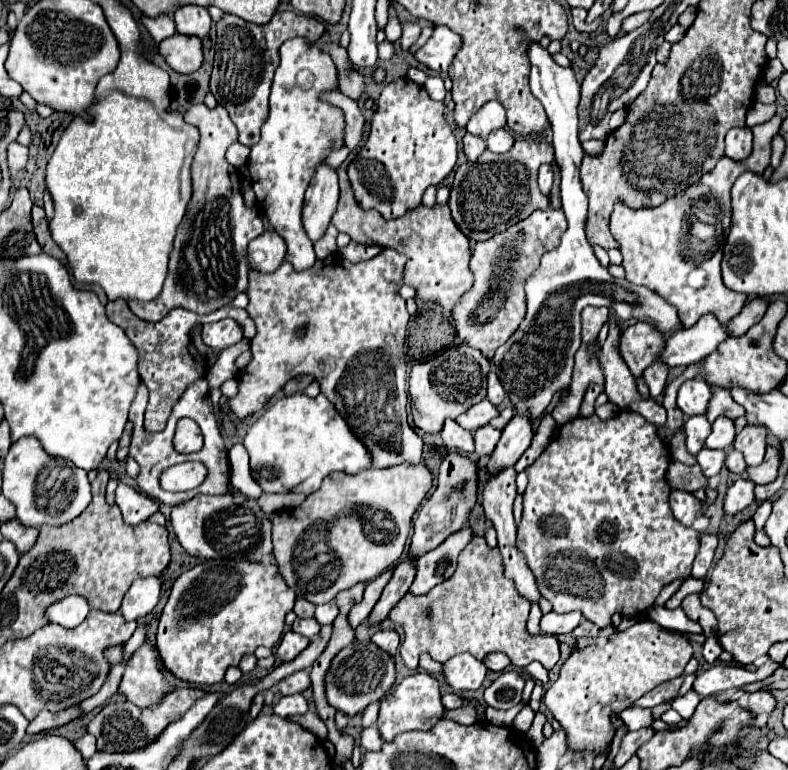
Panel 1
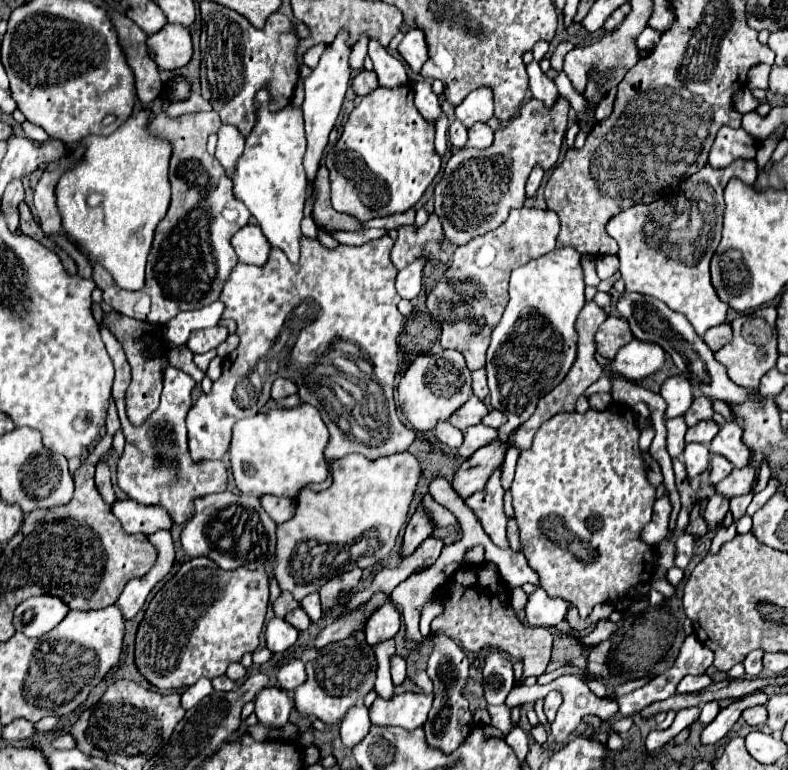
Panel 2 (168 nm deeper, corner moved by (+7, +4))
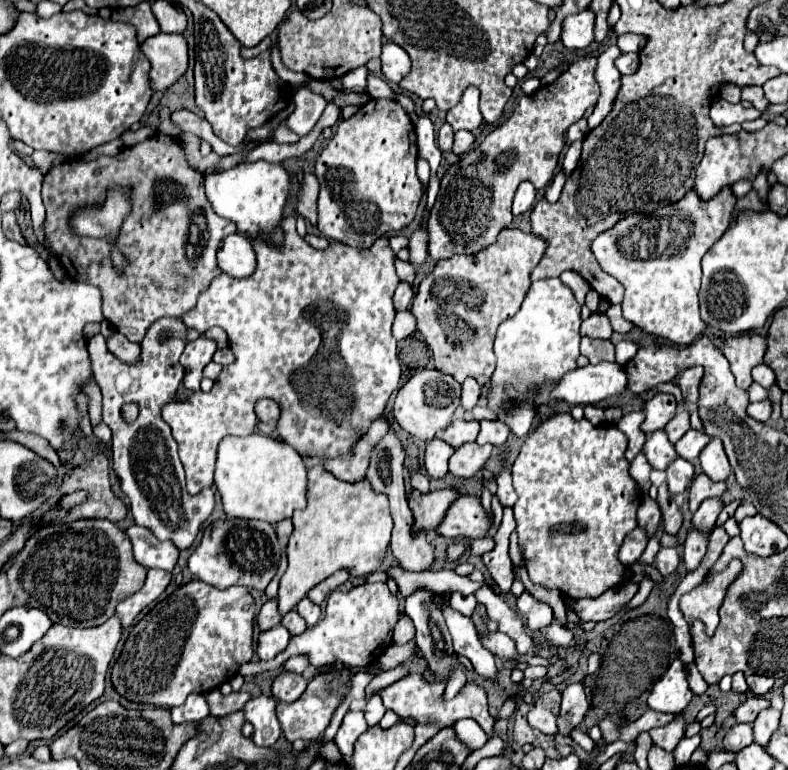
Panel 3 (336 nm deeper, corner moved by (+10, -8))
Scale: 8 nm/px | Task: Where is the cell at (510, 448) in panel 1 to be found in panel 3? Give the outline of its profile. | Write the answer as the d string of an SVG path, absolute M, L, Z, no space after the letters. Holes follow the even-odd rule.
M446 487L440 491L432 491L432 493L420 493L420 491L412 491L408 497L412 515L414 515L414 527L412 531L426 531L432 533L446 517L450 505L460 497L462 493L458 491L458 487Z

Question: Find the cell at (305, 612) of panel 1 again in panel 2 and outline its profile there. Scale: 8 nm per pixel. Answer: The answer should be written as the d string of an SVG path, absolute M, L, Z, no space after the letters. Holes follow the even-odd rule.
M281 591L281 595L275 599L275 603L273 603L273 613L275 613L275 617L285 617L291 609L295 609L295 607L299 607L299 601L295 601L293 597L291 597L291 593L287 593L287 591Z

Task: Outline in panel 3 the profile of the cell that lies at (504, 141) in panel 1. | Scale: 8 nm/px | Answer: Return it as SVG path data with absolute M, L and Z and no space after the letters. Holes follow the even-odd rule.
M456 131L452 151L456 155L464 155L464 153L468 153L472 149L474 149L474 135L470 131Z

